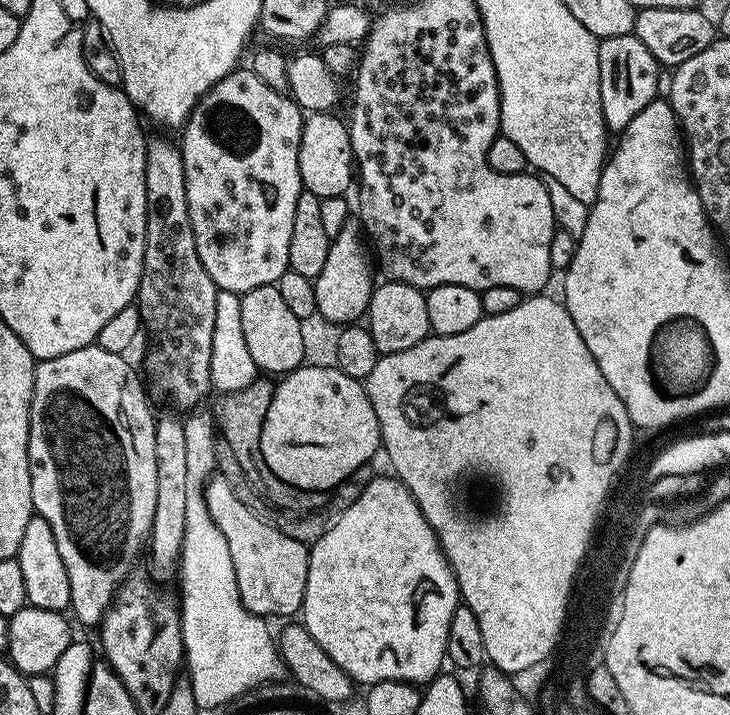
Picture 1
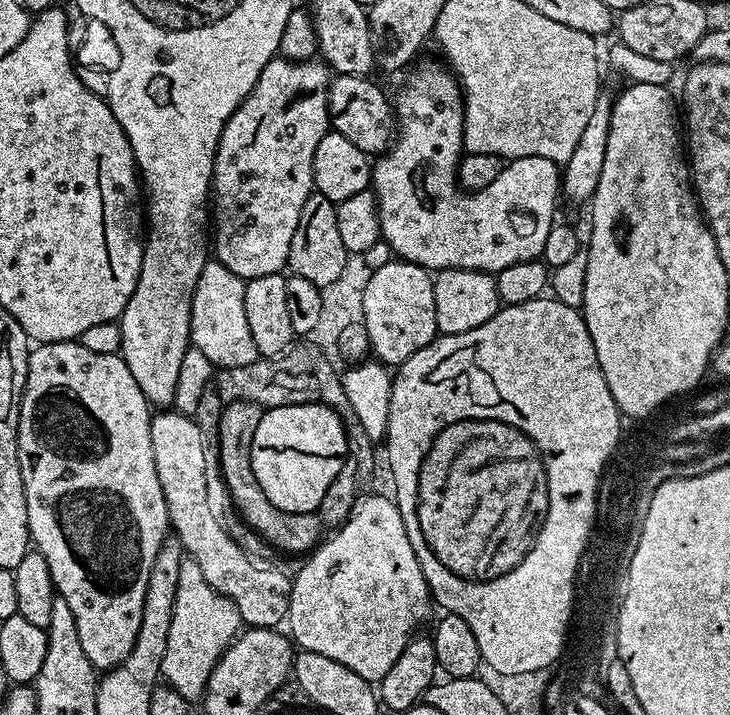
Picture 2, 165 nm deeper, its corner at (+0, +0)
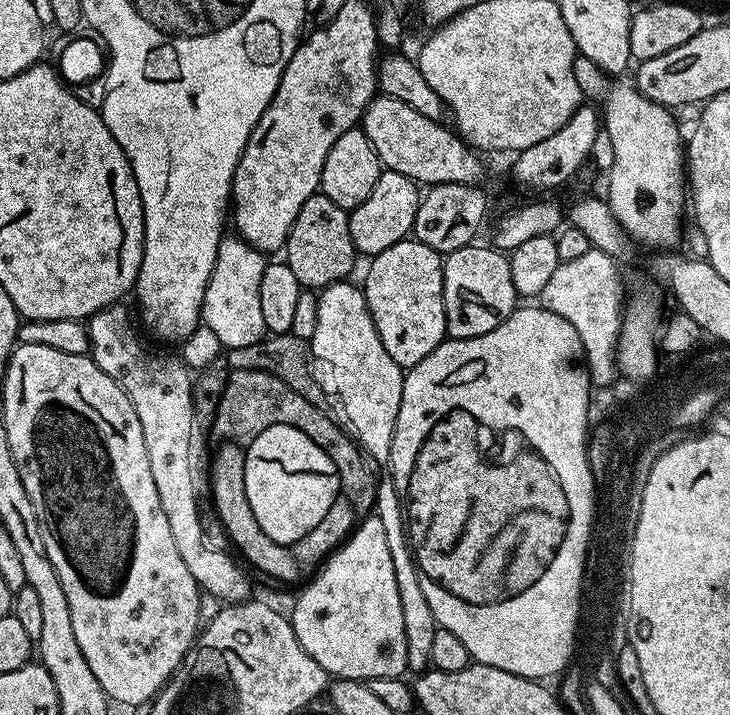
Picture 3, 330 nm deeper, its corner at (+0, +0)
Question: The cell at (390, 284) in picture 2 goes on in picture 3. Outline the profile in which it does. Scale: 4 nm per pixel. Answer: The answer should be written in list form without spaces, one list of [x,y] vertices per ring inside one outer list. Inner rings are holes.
[[[409,238],[390,246],[390,250],[382,250],[382,254],[372,257],[369,274],[362,282],[364,297],[368,303],[370,314],[374,318],[374,326],[378,330],[378,338],[382,338],[382,346],[386,346],[386,354],[398,362],[402,369],[410,369],[422,358],[426,358],[439,344],[446,339],[446,310],[442,298],[442,274],[444,262],[441,253],[430,250],[415,238]]]

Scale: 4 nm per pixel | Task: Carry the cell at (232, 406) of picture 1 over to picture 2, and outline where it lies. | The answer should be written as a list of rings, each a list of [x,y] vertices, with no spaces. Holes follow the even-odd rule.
[[[298,342],[278,357],[258,358],[250,366],[221,368],[215,371],[213,385],[221,403],[244,400],[267,410],[278,406],[298,404],[324,404],[334,409],[344,424],[348,450],[356,464],[356,490],[359,495],[371,495],[376,480],[376,448],[366,428],[358,419],[346,396],[343,379],[332,366],[329,355],[322,353],[314,344]]]

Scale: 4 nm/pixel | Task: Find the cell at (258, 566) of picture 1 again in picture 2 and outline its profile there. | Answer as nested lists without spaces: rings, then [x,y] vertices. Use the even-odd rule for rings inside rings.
[[[160,410],[152,416],[152,425],[150,426],[150,442],[154,446],[154,466],[158,470],[158,482],[162,482],[162,494],[166,498],[166,506],[168,507],[168,523],[170,525],[171,531],[180,539],[180,545],[184,547],[185,553],[191,559],[198,562],[198,566],[202,570],[202,574],[208,582],[210,582],[212,588],[218,590],[223,596],[228,596],[236,604],[236,609],[240,615],[241,621],[248,628],[276,628],[277,626],[283,625],[285,623],[286,617],[288,615],[288,599],[292,593],[292,580],[290,576],[287,576],[280,568],[263,568],[260,564],[255,564],[238,545],[232,541],[232,536],[229,529],[225,524],[214,518],[213,511],[210,508],[210,502],[207,496],[207,482],[206,482],[206,450],[202,446],[202,430],[198,430],[195,419],[190,416],[184,415],[183,412],[177,412],[175,410]]]

